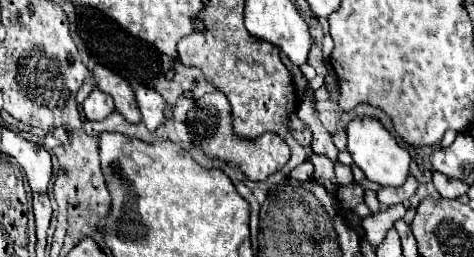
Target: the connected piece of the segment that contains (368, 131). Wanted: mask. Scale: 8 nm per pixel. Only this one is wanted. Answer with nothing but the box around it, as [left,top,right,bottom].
[348,116,410,186]

